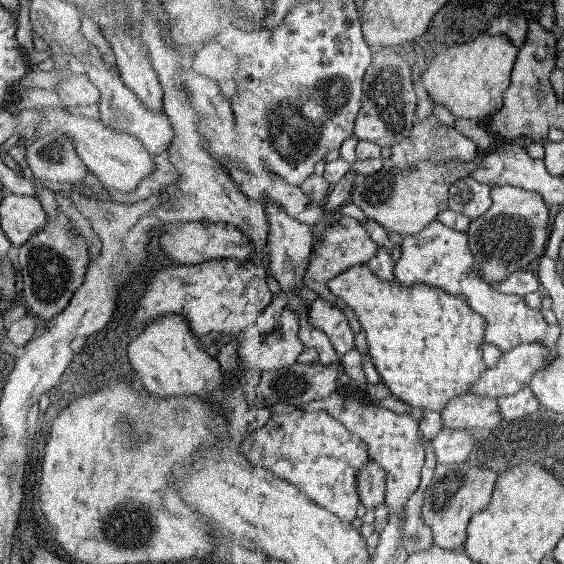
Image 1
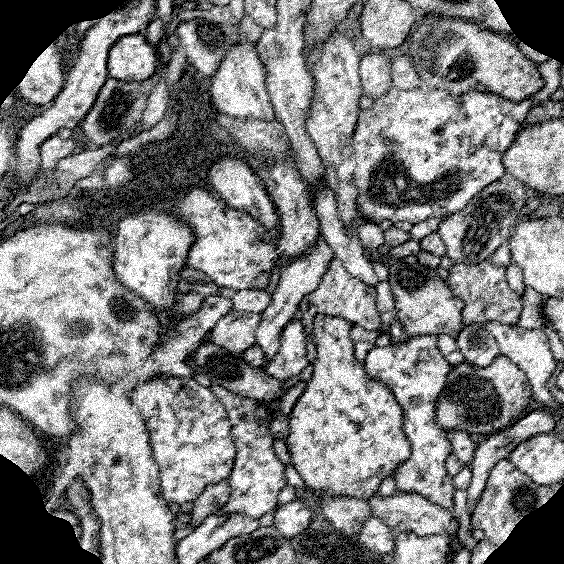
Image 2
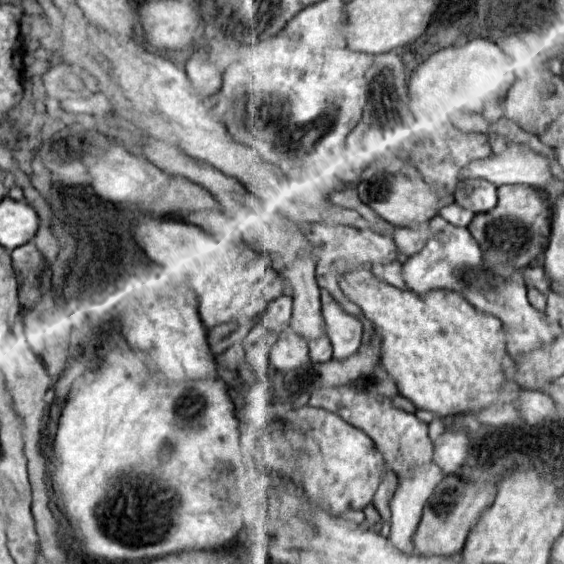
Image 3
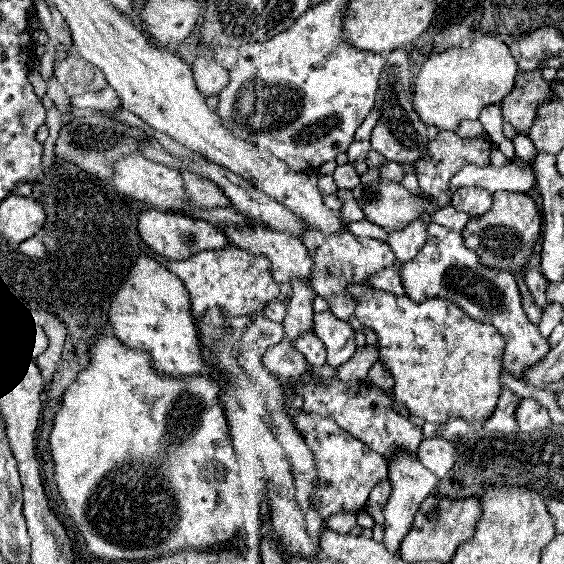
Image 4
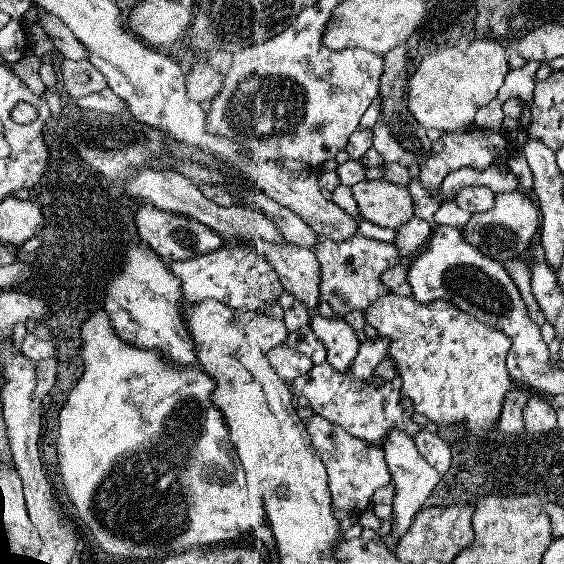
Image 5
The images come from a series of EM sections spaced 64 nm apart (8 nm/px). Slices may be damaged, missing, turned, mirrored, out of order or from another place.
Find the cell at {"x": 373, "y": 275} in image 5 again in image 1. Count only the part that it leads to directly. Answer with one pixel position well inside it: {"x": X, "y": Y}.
{"x": 347, "y": 244}

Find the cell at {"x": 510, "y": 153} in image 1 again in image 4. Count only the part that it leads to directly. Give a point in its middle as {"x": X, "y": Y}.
{"x": 510, "y": 177}

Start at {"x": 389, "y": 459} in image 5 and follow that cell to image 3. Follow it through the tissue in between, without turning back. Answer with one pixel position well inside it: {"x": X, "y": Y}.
{"x": 408, "y": 503}

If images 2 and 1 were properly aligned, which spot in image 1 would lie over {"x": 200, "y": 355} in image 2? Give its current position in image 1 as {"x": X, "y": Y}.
{"x": 270, "y": 391}

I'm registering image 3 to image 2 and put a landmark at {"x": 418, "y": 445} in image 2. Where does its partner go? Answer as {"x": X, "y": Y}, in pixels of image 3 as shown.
{"x": 498, "y": 307}

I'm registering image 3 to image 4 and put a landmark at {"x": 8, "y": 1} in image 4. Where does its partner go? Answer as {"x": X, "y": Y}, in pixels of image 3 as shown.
{"x": 0, "y": 7}

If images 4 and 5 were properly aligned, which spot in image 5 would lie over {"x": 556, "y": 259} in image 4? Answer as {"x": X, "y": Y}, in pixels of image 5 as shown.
{"x": 556, "y": 257}

